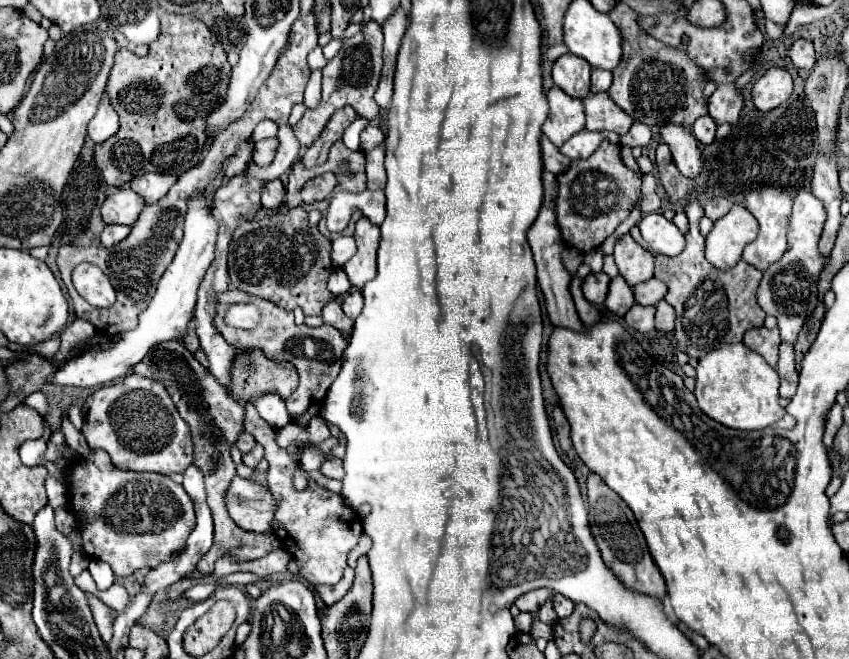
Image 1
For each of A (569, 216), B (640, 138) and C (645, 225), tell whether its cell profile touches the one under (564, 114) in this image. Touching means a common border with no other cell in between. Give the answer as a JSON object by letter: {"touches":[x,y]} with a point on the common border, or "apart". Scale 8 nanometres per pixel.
{"A":"apart","B":"apart","C":"apart"}

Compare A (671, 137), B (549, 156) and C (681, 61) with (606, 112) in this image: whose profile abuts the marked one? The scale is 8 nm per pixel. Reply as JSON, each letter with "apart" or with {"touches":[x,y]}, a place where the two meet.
{"A":"apart","B":"apart","C":{"touches":[620,107]}}

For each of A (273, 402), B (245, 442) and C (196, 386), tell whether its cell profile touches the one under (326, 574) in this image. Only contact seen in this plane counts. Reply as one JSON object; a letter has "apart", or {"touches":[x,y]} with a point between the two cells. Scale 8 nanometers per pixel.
{"A":{"touches":[262,417]},"B":{"touches":[252,435]},"C":{"touches":[243,417]}}

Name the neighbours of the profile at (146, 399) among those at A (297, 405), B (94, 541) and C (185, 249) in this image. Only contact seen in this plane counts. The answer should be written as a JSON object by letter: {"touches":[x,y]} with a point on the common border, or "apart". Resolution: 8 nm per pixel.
{"A":"apart","B":{"touches":[126,469]},"C":{"touches":[114,381]}}

